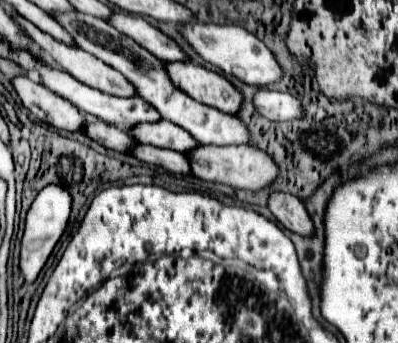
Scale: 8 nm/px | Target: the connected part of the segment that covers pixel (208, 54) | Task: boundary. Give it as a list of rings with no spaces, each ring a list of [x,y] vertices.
[[[187,23],[187,25],[179,25],[179,29],[203,59],[223,69],[225,75],[237,77],[239,81],[247,85],[255,85],[255,87],[267,87],[283,79],[283,69],[277,63],[271,49],[261,39],[257,39],[255,35],[251,35],[239,25]]]

